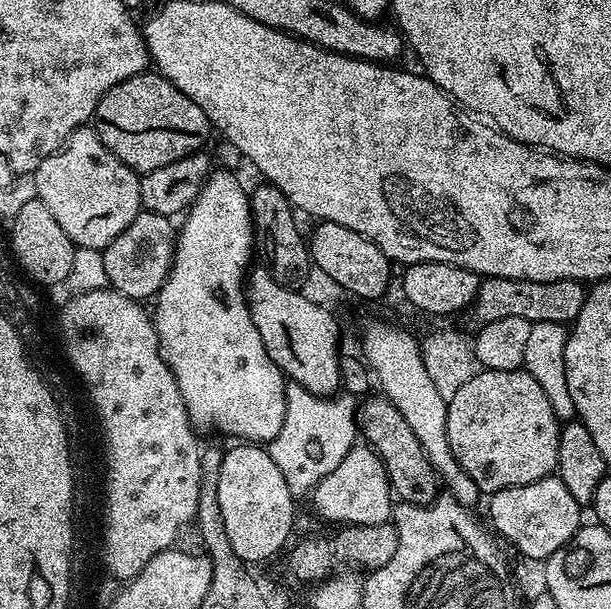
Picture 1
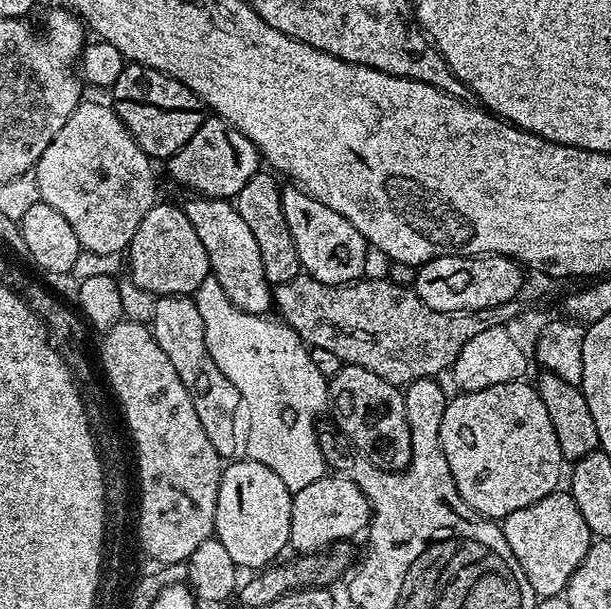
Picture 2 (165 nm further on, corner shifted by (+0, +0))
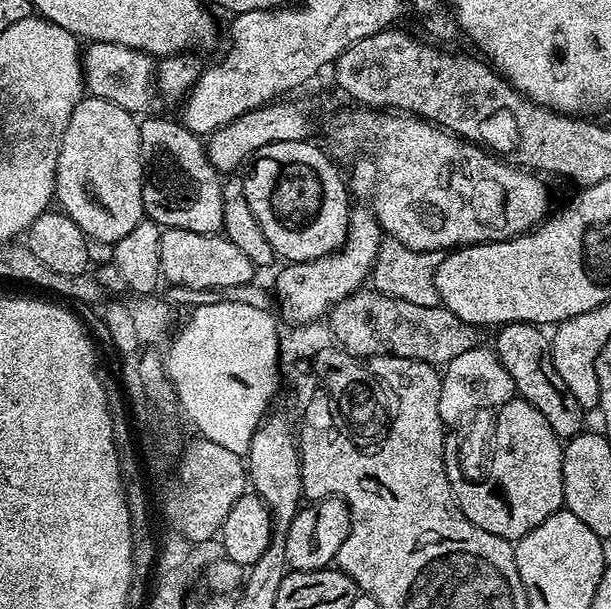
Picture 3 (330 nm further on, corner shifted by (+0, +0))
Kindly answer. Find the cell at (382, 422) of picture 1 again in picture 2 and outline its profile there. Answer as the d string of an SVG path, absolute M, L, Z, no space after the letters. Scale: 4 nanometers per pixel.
M345 364L328 381L328 398L330 416L336 419L340 432L357 448L359 455L371 461L373 465L387 472L403 472L412 460L412 443L410 442L410 426L406 418L404 393L399 387L392 385L370 370L360 365Z

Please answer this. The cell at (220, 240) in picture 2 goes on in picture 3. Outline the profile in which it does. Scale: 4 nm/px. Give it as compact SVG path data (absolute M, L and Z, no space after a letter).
M164 116L141 119L140 161L144 167L144 189L142 202L144 215L164 228L194 230L198 234L216 234L223 229L222 222L222 183L221 173L208 161L206 144L196 133L191 132L179 119L167 120Z

